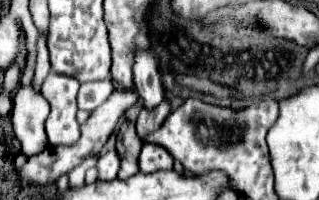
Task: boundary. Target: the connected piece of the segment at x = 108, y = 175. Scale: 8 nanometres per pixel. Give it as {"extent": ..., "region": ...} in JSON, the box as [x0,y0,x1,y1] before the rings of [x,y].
{"extent":[98,149,120,181],"region":[[[112,149],[112,151],[108,151],[108,153],[104,153],[104,155],[100,155],[100,159],[98,159],[98,179],[102,179],[102,181],[112,181],[114,177],[116,177],[116,173],[118,173],[118,169],[120,169],[120,155]]]}

